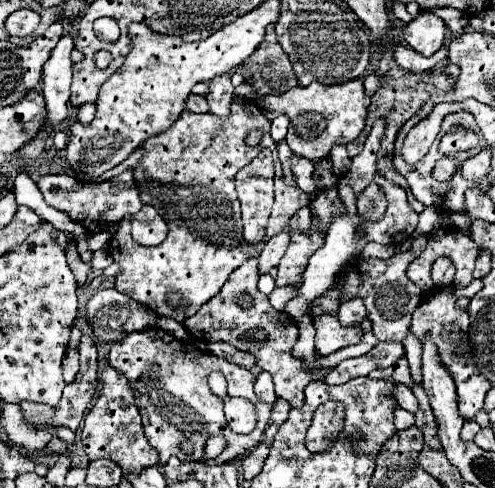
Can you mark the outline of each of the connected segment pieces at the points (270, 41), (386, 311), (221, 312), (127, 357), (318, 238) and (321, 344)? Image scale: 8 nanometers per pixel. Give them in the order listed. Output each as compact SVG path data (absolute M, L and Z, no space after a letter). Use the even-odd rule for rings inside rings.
M274 24L266 28L264 40L260 48L256 48L256 52L250 56L250 60L236 68L236 72L242 74L248 82L254 80L258 70L260 70L260 96L282 94L284 90L290 90L292 86L298 84L288 54L280 48Z
M402 252L394 254L388 260L378 258L364 258L362 254L356 256L356 260L350 260L342 266L342 272L336 276L336 288L340 290L340 302L362 298L366 306L366 318L372 320L372 330L378 341L394 340L402 342L410 328L410 318L414 308L420 304L422 290L406 276L408 264L414 260L414 252Z
M248 258L240 268L236 268L228 276L226 284L220 290L222 296L214 296L194 316L184 320L184 328L188 328L190 334L196 336L198 340L208 340L208 342L222 340L222 342L232 344L238 350L254 354L258 366L272 374L276 396L284 398L292 408L300 408L300 404L304 404L302 390L314 378L316 380L322 378L322 374L320 374L320 370L308 370L304 360L292 356L292 348L298 340L298 326L294 320L288 320L288 316L284 312L278 312L272 308L268 298L258 290L256 282L258 282L258 260ZM240 294L252 294L250 308L242 308L236 302Z
M146 328L140 332L132 332L124 340L114 342L110 348L110 354L108 354L108 362L116 370L124 372L124 376L130 382L130 388L136 396L136 404L142 414L146 438L160 454L158 464L166 464L170 456L176 456L180 460L206 460L204 458L206 440L214 434L222 434L228 440L228 446L222 450L222 454L218 458L208 460L210 466L230 462L234 458L246 454L250 448L254 448L262 440L262 434L270 420L272 406L256 398L256 394L252 390L254 374L250 370L230 364L222 358L216 358L214 354L202 352L202 350L190 346L188 342L176 340L170 332L166 332L162 328ZM152 364L160 366L158 374L152 372L152 368L150 368ZM212 370L220 370L226 376L228 396L242 396L254 404L256 416L258 416L254 434L236 434L230 430L230 426L224 418L222 398L214 396L208 388L208 374ZM184 440L190 440L194 444L192 454L186 454L180 450L180 444Z
M312 224L310 234L294 232L292 240L288 242L286 254L282 256L278 264L276 286L288 286L288 284L300 282L308 258L312 256L312 252L320 248L320 244L324 244L324 232L320 232L316 224Z
M336 314L316 318L314 326L316 326L316 350L322 356L342 350L350 344L358 344L362 336L360 326L340 326Z

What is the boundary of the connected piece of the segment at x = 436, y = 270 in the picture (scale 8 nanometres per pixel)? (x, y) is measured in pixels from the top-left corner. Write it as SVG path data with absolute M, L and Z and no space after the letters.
M438 258L432 266L432 280L436 282L434 286L438 286L438 288L450 286L454 280L454 274L456 274L456 268L450 258Z

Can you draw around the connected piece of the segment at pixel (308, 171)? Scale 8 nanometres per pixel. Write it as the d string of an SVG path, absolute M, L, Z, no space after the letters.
M292 154L292 158L290 158L290 162L292 162L292 176L294 176L296 184L298 184L300 188L304 188L304 192L308 192L310 198L316 196L318 188L312 184L314 162L304 160L304 158L300 158L300 156L294 156L294 154Z

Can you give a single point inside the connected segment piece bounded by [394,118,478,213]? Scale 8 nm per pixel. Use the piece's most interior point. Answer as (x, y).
(449, 196)

